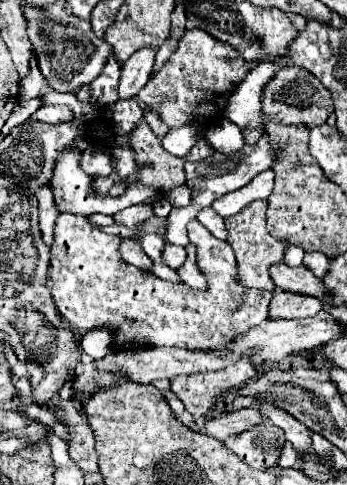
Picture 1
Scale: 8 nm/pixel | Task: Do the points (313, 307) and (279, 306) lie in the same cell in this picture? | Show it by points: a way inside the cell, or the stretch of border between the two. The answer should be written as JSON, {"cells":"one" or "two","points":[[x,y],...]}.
{"cells":"one","points":[[309,312]]}

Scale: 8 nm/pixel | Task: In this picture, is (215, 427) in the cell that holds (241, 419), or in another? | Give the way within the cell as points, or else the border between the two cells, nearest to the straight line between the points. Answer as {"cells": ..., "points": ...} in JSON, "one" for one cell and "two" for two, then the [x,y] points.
{"cells":"one","points":[[228,421]]}

